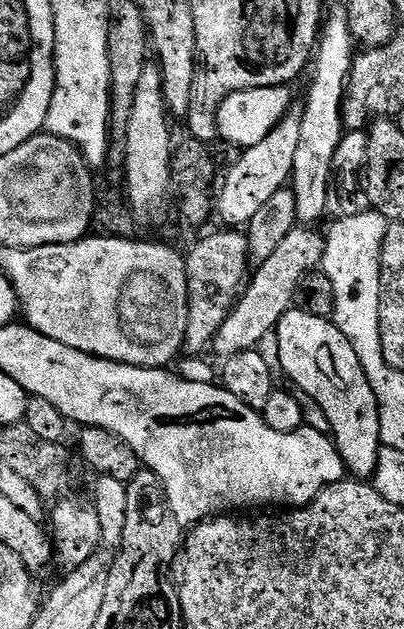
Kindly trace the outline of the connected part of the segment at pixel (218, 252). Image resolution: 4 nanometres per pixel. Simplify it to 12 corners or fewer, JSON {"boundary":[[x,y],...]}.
{"boundary":[[239,231],[186,250],[183,353],[212,348],[249,277]]}

